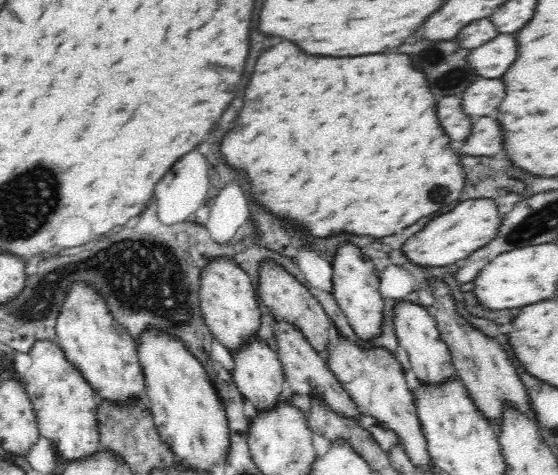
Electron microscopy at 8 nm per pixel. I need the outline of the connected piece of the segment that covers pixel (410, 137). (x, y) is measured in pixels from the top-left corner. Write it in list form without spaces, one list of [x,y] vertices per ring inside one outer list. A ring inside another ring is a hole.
[[[283,39],[269,51],[265,51],[255,65],[255,73],[251,75],[251,83],[245,93],[245,109],[243,117],[239,117],[243,129],[233,131],[223,139],[223,155],[231,165],[243,169],[253,181],[255,195],[269,205],[277,215],[291,215],[297,221],[305,223],[317,235],[331,235],[335,231],[353,231],[359,235],[373,235],[384,239],[383,245],[397,247],[395,235],[401,235],[399,247],[413,235],[411,225],[424,217],[436,215],[447,207],[452,207],[461,197],[466,184],[466,172],[459,151],[451,147],[451,137],[445,133],[439,115],[437,115],[437,99],[431,91],[431,83],[423,69],[419,69],[409,53],[373,53],[373,55],[357,55],[357,57],[325,57],[325,55],[309,55],[301,51],[301,47],[289,39]]]

